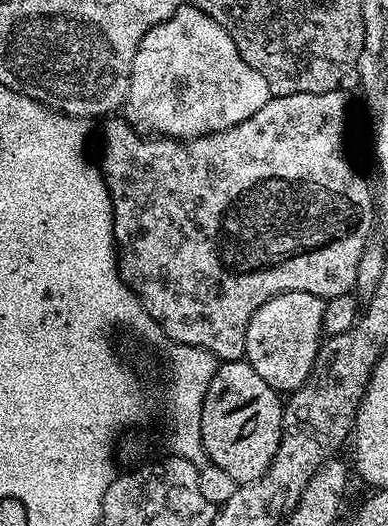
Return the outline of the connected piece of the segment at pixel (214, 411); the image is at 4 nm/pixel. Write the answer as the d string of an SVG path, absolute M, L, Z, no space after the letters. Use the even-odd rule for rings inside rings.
M226 361L218 364L215 375L207 387L201 412L201 434L206 458L223 467L231 479L239 483L257 482L271 467L281 442L281 415L283 401L251 367L249 362Z

